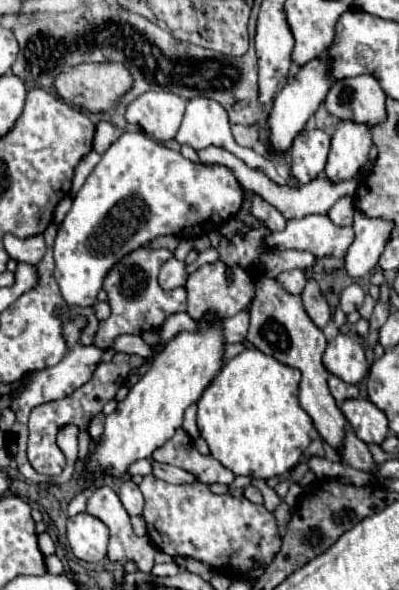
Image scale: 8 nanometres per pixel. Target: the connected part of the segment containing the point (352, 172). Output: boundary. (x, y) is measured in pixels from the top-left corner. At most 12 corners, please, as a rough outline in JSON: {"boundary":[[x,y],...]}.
{"boundary":[[339,122],[327,180],[355,178],[369,160],[371,130]]}

